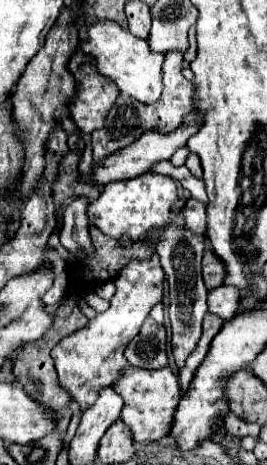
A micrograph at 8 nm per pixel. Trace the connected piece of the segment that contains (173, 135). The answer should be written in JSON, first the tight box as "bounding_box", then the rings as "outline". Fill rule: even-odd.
{"bounding_box":[92,110,202,184],"outline":[[[192,110],[190,114],[186,114],[182,126],[178,126],[178,130],[172,130],[170,134],[158,134],[158,130],[148,130],[146,134],[142,134],[136,142],[132,142],[130,146],[110,154],[108,158],[100,160],[98,164],[94,164],[92,168],[92,176],[96,182],[100,184],[108,184],[108,182],[114,182],[114,180],[126,180],[126,178],[136,178],[144,172],[148,172],[154,164],[162,162],[162,160],[168,160],[178,148],[186,146],[188,138],[198,130],[198,126],[202,126],[202,116],[196,114],[196,110]]]}

